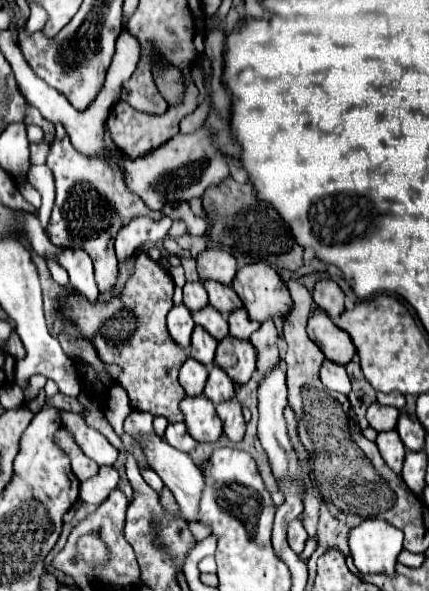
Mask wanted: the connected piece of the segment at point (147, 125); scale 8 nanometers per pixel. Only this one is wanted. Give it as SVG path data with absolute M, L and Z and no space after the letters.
M184 70L184 78L186 78L186 96L182 100L182 104L178 106L170 106L166 114L162 116L150 116L150 114L142 114L126 104L116 104L108 116L108 128L110 128L110 134L112 134L112 140L116 142L116 146L128 156L128 158L138 158L138 156L146 156L150 154L152 150L160 148L162 144L166 144L168 140L172 140L176 134L178 134L178 124L184 116L192 114L196 108L198 108L198 88L192 84L190 80L190 72Z

